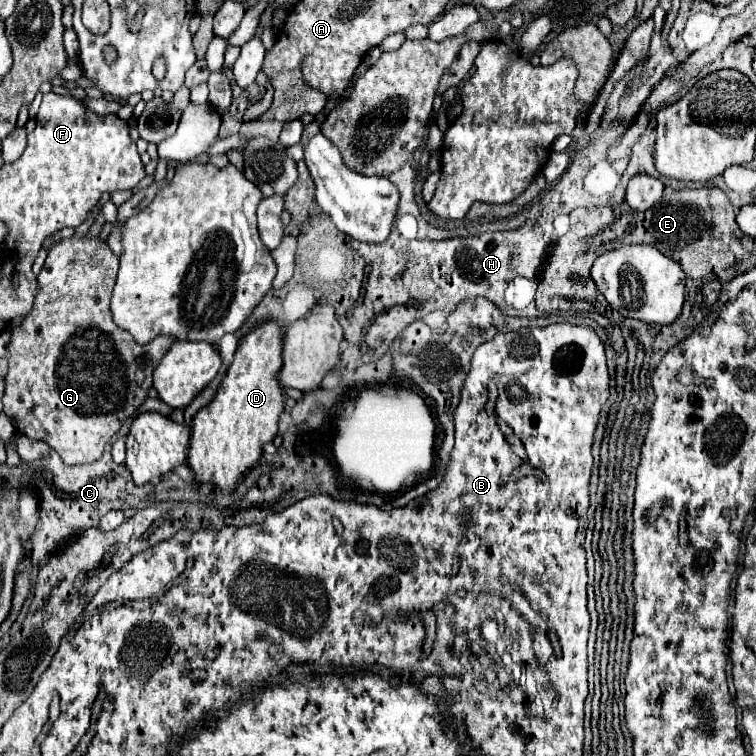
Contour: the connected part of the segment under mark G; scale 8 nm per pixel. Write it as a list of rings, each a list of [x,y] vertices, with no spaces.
[[[84,235],[84,237],[70,237],[70,239],[64,239],[60,243],[56,243],[50,251],[48,251],[48,257],[44,261],[44,267],[40,269],[36,281],[38,281],[38,293],[34,297],[34,303],[32,303],[32,309],[30,313],[22,319],[22,323],[18,327],[14,327],[12,331],[12,339],[10,339],[10,355],[8,355],[8,361],[10,361],[10,367],[8,367],[8,375],[6,375],[6,387],[4,387],[4,413],[10,417],[12,425],[16,427],[18,433],[30,437],[30,439],[42,439],[46,441],[60,457],[66,465],[80,465],[80,463],[92,463],[96,461],[100,455],[102,455],[102,449],[104,445],[112,439],[112,435],[120,429],[120,425],[144,403],[144,399],[148,397],[148,389],[152,387],[152,371],[154,367],[158,365],[158,361],[162,359],[162,355],[170,349],[170,345],[176,340],[174,337],[162,335],[150,341],[148,345],[136,345],[136,341],[124,331],[124,329],[118,329],[112,321],[110,321],[110,293],[114,289],[114,277],[116,277],[116,271],[118,271],[118,257],[110,251],[110,247],[106,245],[106,241],[102,241],[100,237],[90,237],[90,235]]]

